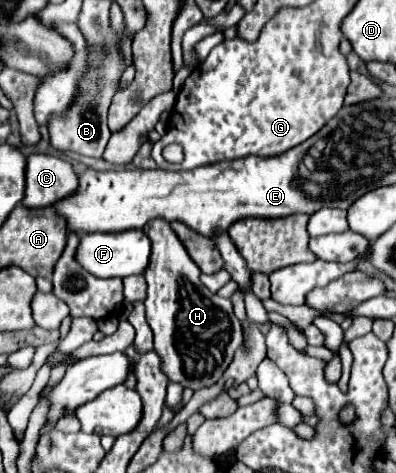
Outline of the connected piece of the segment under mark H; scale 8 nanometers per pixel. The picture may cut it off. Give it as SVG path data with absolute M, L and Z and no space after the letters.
M149 221L143 227L143 233L147 233L147 237L151 239L151 259L143 273L147 281L147 323L151 325L155 335L155 349L163 357L163 371L167 373L169 381L177 381L183 387L191 387L193 391L201 389L203 385L213 385L229 367L235 349L243 343L243 327L233 315L233 303L221 301L213 293L207 293L207 287L203 287L203 283L199 281L201 269L191 261L189 253L183 249L183 243L179 241L179 237L175 237L167 221Z

